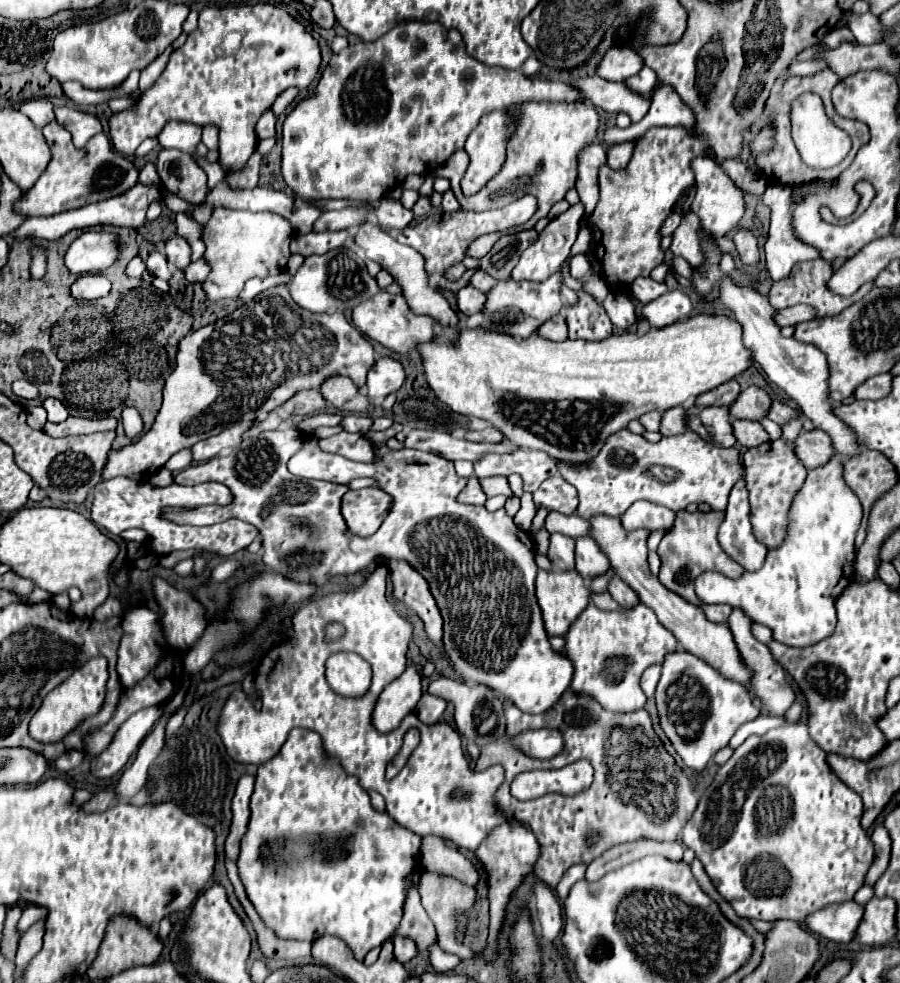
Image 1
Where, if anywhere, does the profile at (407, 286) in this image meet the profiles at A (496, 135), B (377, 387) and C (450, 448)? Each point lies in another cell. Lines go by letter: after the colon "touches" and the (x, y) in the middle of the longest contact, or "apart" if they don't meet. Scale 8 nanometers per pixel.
A: apart
B: apart
C: apart

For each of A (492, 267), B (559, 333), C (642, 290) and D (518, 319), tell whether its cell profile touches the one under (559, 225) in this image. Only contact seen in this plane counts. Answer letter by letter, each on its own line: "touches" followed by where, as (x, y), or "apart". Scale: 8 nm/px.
A: touches (522, 254)
B: apart
C: apart
D: touches (533, 281)

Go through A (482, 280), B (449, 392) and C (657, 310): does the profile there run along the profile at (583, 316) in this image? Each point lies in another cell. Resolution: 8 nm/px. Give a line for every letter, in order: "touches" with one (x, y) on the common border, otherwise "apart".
A: apart
B: touches (591, 340)
C: apart

